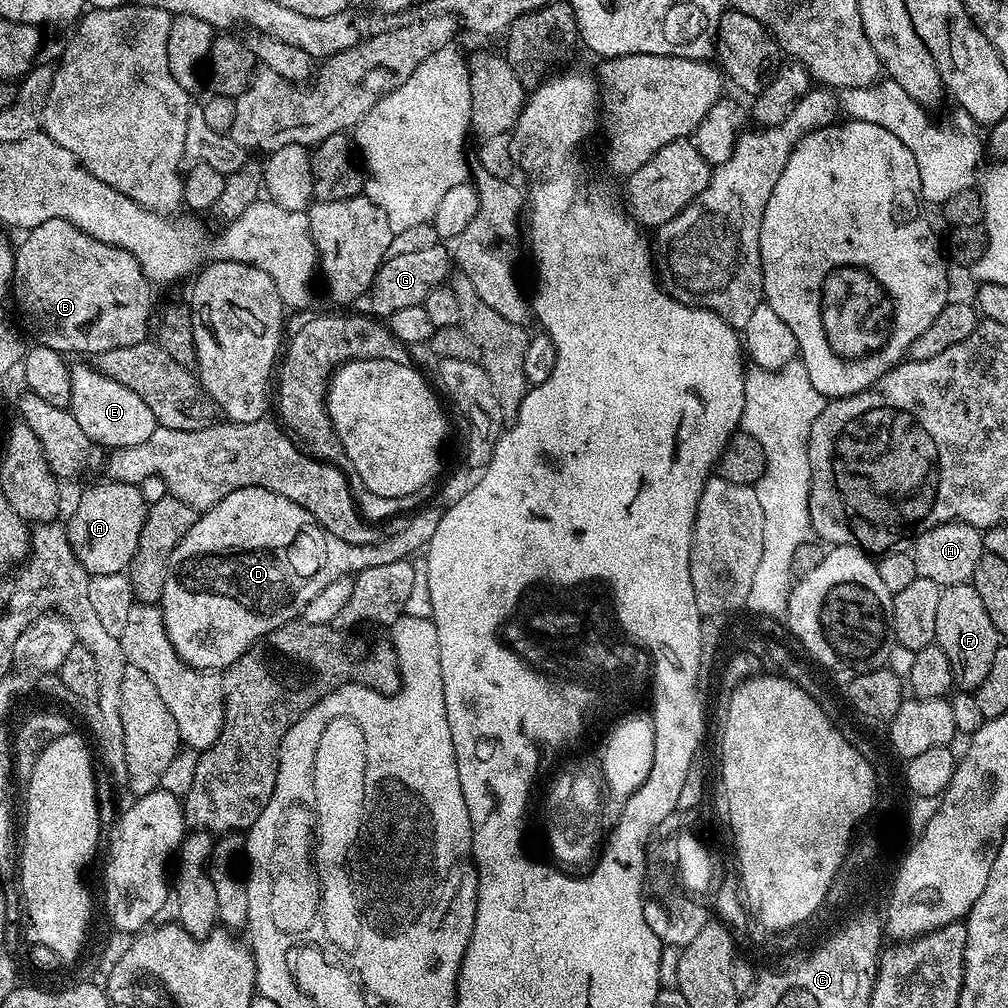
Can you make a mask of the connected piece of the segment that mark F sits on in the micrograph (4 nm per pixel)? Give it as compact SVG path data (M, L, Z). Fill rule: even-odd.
M971 582L950 584L941 591L934 630L934 642L946 653L946 658L950 658L953 685L959 691L975 693L976 688L986 682L990 666L994 666L994 654L998 654L1002 646L1002 637L990 614L986 614L986 605L978 598L978 590L974 590Z

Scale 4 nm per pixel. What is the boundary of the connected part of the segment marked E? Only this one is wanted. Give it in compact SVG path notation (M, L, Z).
M73 363L69 376L70 411L93 445L105 444L108 450L129 448L146 442L154 434L158 426L154 414L134 390L103 376L94 366Z

